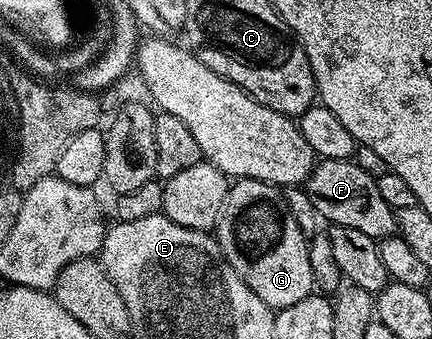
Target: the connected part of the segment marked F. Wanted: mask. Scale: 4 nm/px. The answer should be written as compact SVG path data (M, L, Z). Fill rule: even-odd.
M322 158L313 167L307 179L309 199L326 223L347 228L359 228L366 236L375 239L391 238L397 234L397 216L393 209L379 196L377 179L363 172L356 161L344 158L331 160Z

